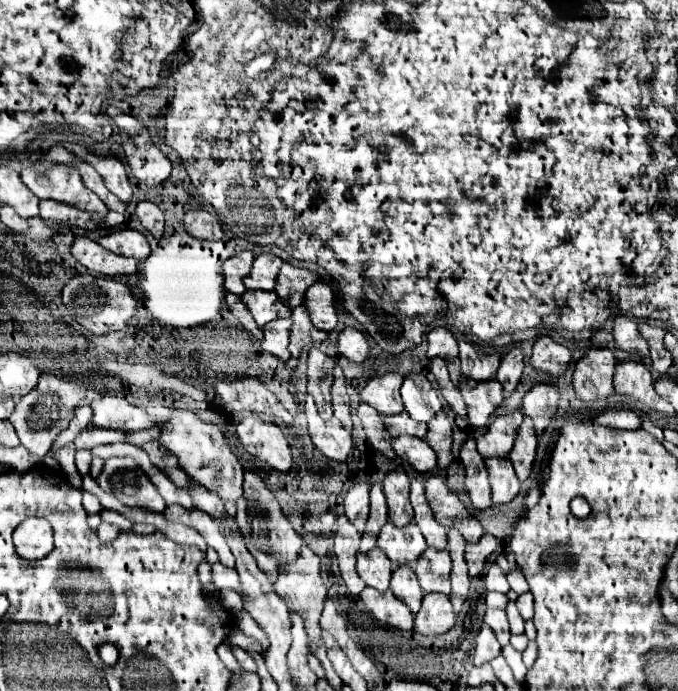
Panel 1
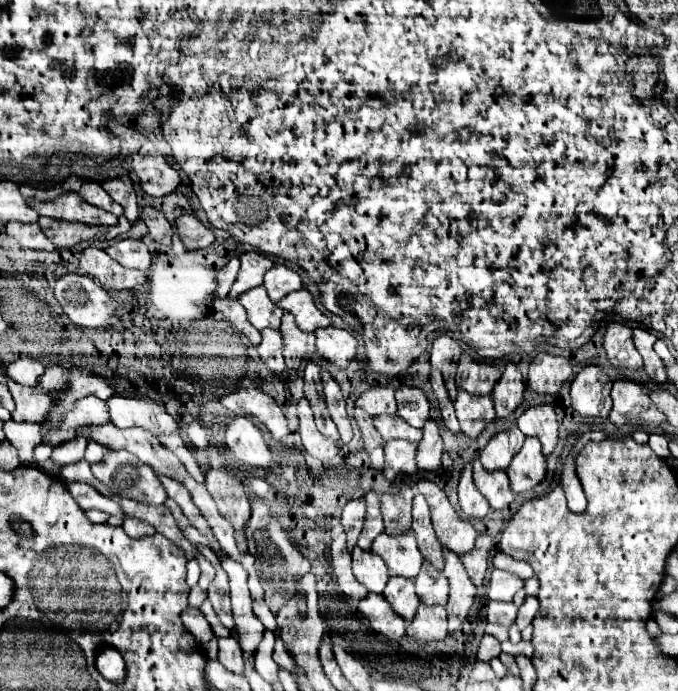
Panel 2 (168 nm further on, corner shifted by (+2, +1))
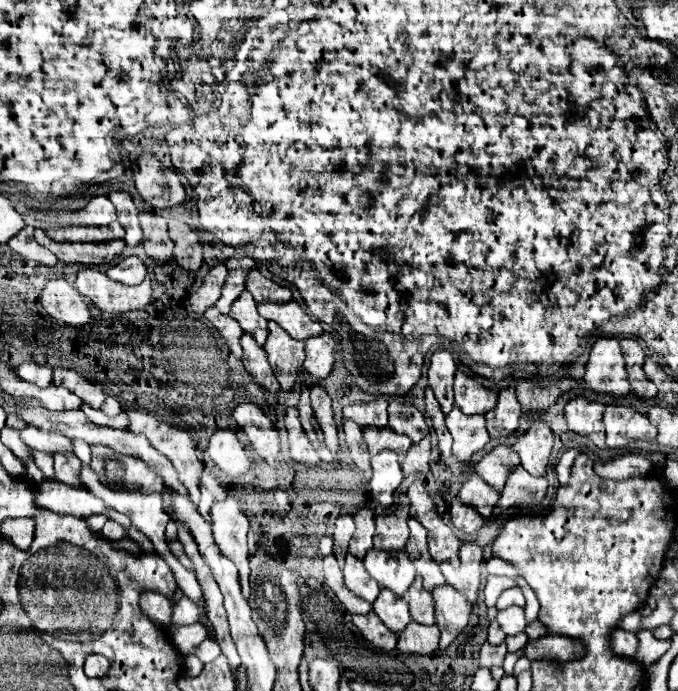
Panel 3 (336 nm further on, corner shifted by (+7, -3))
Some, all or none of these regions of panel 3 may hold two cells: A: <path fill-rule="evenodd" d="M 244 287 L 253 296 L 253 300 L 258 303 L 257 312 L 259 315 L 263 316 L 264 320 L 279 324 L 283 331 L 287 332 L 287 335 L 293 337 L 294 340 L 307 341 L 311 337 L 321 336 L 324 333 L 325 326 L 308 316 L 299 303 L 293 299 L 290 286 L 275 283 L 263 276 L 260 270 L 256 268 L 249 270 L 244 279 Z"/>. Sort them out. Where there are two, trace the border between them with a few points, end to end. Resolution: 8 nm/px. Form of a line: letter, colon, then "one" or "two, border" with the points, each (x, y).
A: two, border (293, 300), (283, 303), (258, 303)

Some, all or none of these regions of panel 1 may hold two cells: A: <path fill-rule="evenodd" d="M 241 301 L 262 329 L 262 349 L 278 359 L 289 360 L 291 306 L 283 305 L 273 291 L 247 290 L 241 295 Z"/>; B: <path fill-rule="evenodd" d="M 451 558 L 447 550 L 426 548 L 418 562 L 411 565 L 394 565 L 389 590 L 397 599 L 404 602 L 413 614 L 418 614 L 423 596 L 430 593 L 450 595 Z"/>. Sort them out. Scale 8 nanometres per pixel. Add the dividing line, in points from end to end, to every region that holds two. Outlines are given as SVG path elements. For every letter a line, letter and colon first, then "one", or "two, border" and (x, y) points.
A: two, border (289, 318), (274, 318), (260, 327)
B: two, border (413, 566), (414, 575), (424, 594)

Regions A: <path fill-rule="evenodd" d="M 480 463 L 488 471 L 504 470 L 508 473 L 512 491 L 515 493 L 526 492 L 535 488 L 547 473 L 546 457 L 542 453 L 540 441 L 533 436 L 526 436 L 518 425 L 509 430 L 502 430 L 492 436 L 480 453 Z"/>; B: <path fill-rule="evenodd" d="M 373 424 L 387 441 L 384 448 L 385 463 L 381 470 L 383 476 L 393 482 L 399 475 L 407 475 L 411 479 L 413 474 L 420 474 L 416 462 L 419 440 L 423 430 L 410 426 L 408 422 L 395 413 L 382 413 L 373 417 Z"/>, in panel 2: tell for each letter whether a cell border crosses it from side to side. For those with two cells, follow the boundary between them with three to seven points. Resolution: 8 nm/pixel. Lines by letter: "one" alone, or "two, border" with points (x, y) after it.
A: two, border (526, 436), (520, 449), (511, 458), (505, 471)
B: two, border (387, 441), (389, 439), (401, 438), (416, 444)

